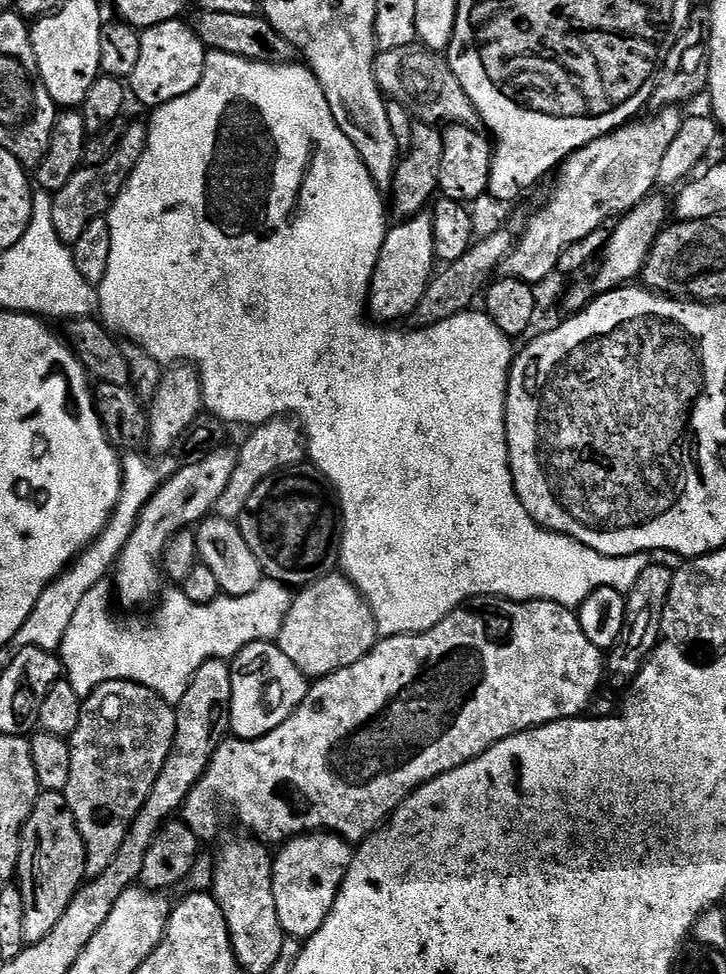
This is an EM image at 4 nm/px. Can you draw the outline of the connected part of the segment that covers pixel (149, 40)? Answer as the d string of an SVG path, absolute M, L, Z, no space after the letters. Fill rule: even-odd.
M183 19L171 20L139 33L141 50L138 53L138 64L130 77L130 92L148 110L161 108L163 104L174 102L174 98L190 94L190 90L194 90L202 78L206 49L195 31L184 23Z

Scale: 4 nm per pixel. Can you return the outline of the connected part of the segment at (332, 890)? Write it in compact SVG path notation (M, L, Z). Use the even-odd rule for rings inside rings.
M321 830L295 836L277 852L280 853L275 853L272 861L272 890L280 929L285 937L297 936L304 942L326 922L344 875L352 865L354 848L335 832Z

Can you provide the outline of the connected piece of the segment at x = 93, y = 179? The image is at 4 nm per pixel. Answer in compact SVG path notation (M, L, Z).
M147 123L132 124L121 134L116 149L105 160L100 160L97 164L89 163L87 166L81 166L68 176L66 186L62 186L62 190L58 190L52 196L54 230L63 244L69 246L76 244L78 238L82 238L86 226L90 226L90 222L107 213L115 202L117 194L124 188L124 183L138 166L147 145Z

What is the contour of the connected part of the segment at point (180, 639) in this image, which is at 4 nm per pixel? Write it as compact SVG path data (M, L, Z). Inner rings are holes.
M269 579L261 582L250 594L221 595L209 604L190 602L184 591L172 586L169 587L168 593L165 591L159 597L155 605L156 613L153 614L152 621L147 624L144 620L115 620L112 617L112 608L108 605L110 588L106 585L107 583L101 582L86 590L82 602L78 602L78 610L74 610L74 618L70 618L70 626L66 626L66 634L58 649L63 675L70 682L70 686L74 686L74 694L78 694L81 698L89 696L95 688L111 680L129 680L154 690L167 704L173 706L182 702L188 683L206 662L211 660L228 662L243 648L257 644L259 640L275 641L279 637L280 627L293 598L293 593L285 585Z

